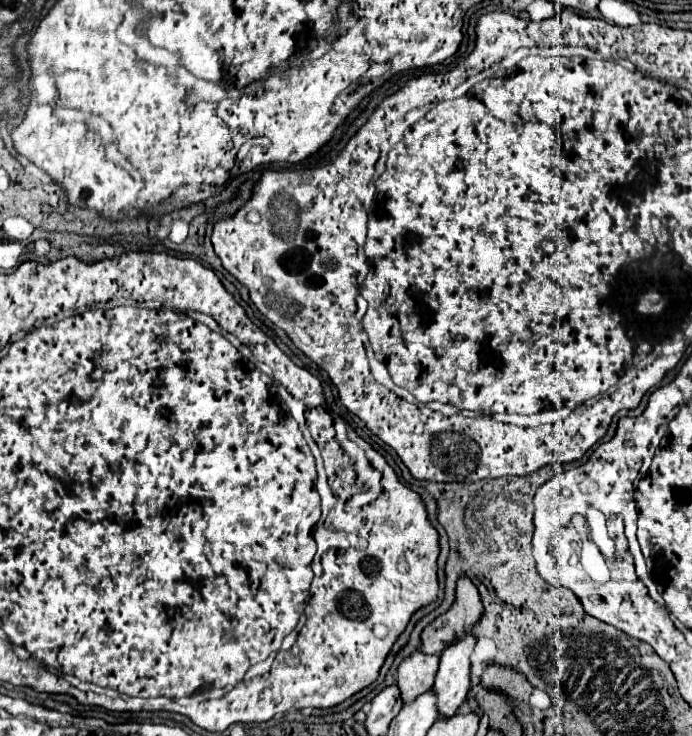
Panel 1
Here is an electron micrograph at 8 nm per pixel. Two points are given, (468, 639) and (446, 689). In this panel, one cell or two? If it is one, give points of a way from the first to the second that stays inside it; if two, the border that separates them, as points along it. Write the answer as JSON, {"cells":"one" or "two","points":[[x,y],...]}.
{"cells":"one","points":[[458,667]]}

